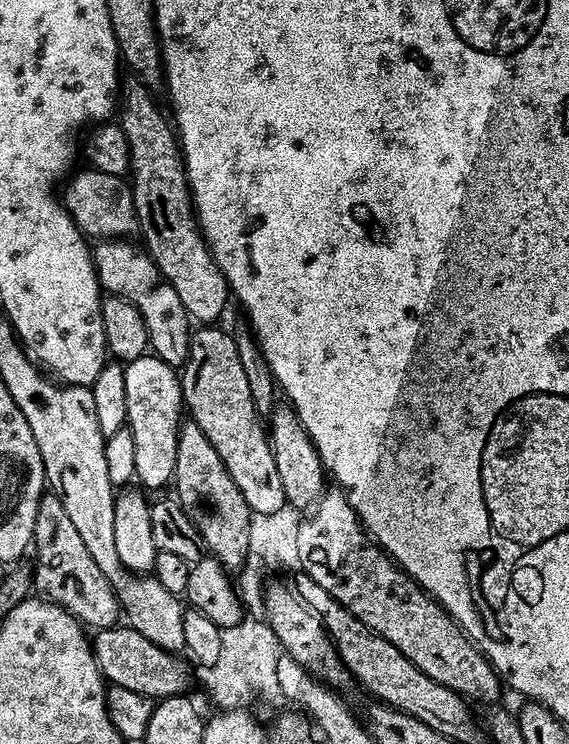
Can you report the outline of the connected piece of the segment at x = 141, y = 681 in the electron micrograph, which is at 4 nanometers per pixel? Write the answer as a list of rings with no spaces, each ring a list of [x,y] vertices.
[[[127,626],[102,628],[95,636],[91,641],[92,653],[96,656],[100,673],[109,685],[134,690],[149,698],[179,696],[189,691],[188,683],[192,680],[189,661],[179,660],[181,657],[177,653],[154,646],[154,642],[150,642],[150,638],[142,638],[138,630]]]

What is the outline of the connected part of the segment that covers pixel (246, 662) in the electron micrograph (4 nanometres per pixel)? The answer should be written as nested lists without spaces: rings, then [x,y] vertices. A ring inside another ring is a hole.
[[[246,616],[244,619],[235,623],[234,626],[221,629],[221,651],[214,666],[201,671],[202,678],[207,690],[212,696],[216,708],[223,711],[232,711],[236,708],[248,706],[248,702],[256,693],[264,696],[276,696],[280,687],[278,686],[278,662],[284,655],[280,639],[268,622],[261,617],[251,618]]]

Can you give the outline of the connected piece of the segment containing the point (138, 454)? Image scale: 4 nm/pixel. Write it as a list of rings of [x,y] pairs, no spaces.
[[[145,354],[127,361],[124,364],[126,378],[126,426],[134,438],[134,453],[136,467],[135,479],[144,483],[145,489],[160,488],[164,483],[171,481],[176,475],[176,455],[178,454],[178,436],[182,423],[182,409],[184,408],[184,390],[181,377],[177,369],[171,368],[154,354]]]

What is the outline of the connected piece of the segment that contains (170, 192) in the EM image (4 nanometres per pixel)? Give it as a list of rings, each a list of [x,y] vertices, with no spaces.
[[[133,82],[125,83],[122,95],[118,100],[118,125],[125,132],[126,142],[129,144],[129,158],[131,160],[130,187],[132,190],[132,205],[136,211],[136,223],[139,235],[144,235],[142,241],[153,262],[164,278],[174,286],[178,298],[182,298],[182,306],[188,311],[189,317],[201,325],[208,326],[216,322],[222,314],[222,308],[230,303],[230,289],[228,279],[218,270],[204,240],[204,233],[200,231],[200,221],[196,218],[196,210],[192,203],[192,189],[188,186],[188,173],[184,170],[182,153],[178,147],[178,136],[173,125],[160,113],[156,105],[153,89],[146,85]]]

